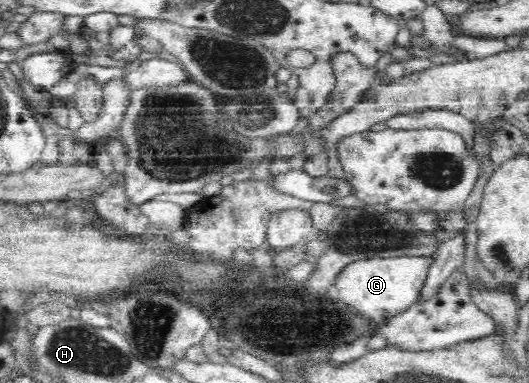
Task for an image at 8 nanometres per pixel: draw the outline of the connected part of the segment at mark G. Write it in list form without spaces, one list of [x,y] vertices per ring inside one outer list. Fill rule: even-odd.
[[[432,257],[370,258],[348,264],[338,274],[334,285],[342,302],[381,323],[382,318],[400,314],[420,300],[432,263]]]

